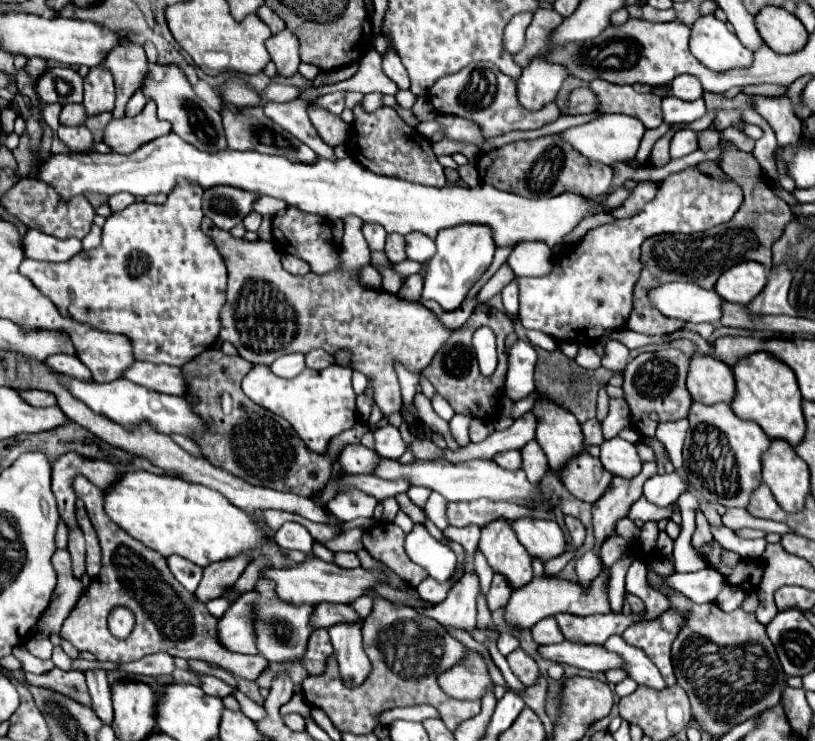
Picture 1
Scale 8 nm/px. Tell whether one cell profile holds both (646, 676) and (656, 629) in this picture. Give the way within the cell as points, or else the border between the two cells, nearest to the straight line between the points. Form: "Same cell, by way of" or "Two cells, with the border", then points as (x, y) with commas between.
Two cells, with the border (622, 635), (623, 640), (626, 640), (627, 644), (633, 645), (635, 648), (640, 647), (653, 661), (668, 687)

